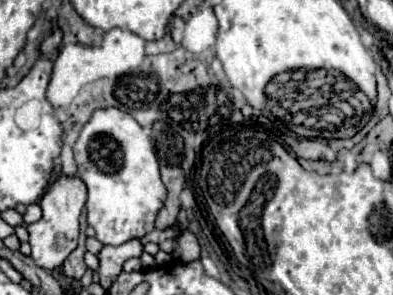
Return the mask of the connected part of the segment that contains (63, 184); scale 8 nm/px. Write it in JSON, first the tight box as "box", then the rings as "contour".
{"box":[27,174,87,270],"contour":[[[59,174],[57,180],[53,180],[49,184],[47,192],[39,200],[39,206],[43,208],[41,220],[27,226],[31,258],[35,260],[35,264],[39,264],[45,270],[57,270],[57,268],[61,268],[63,260],[77,248],[79,218],[81,218],[85,200],[87,200],[87,186],[83,184],[83,180],[79,176]]]}

